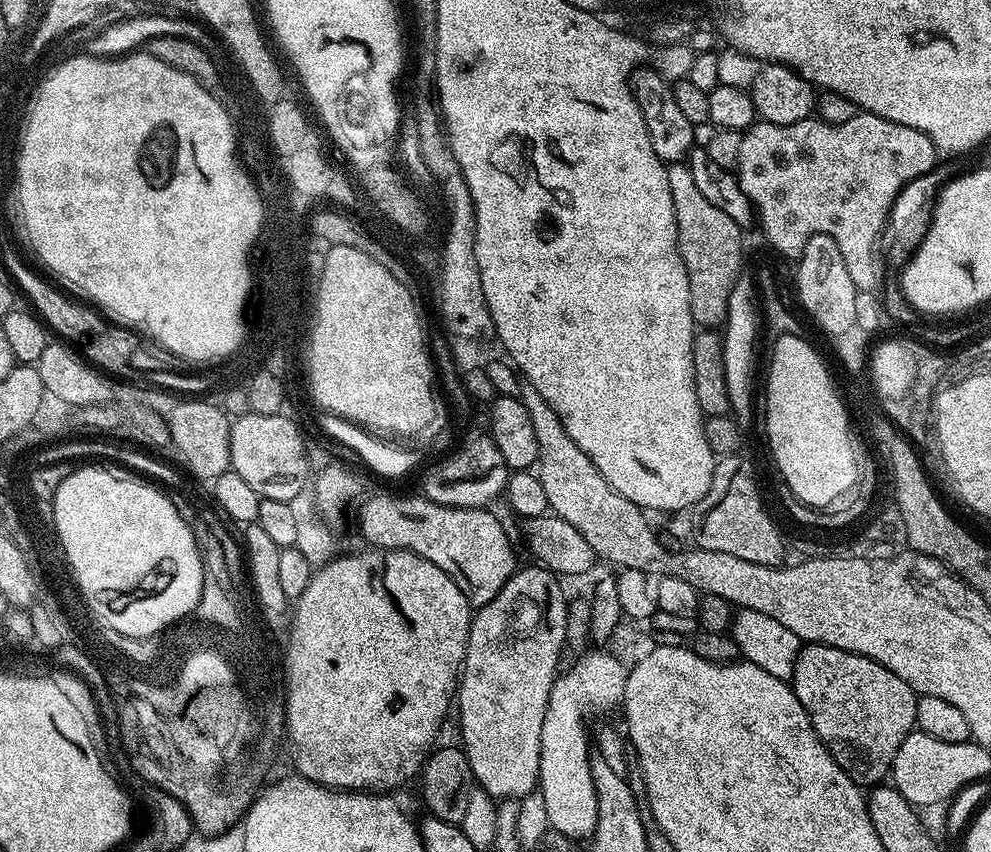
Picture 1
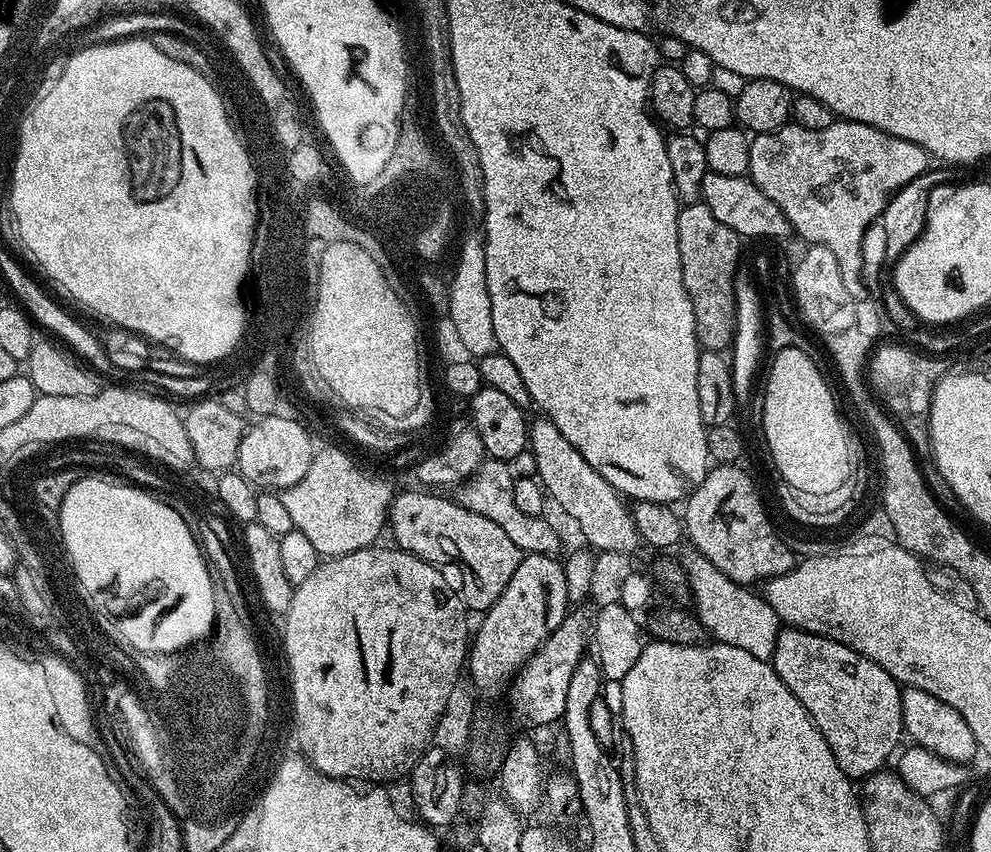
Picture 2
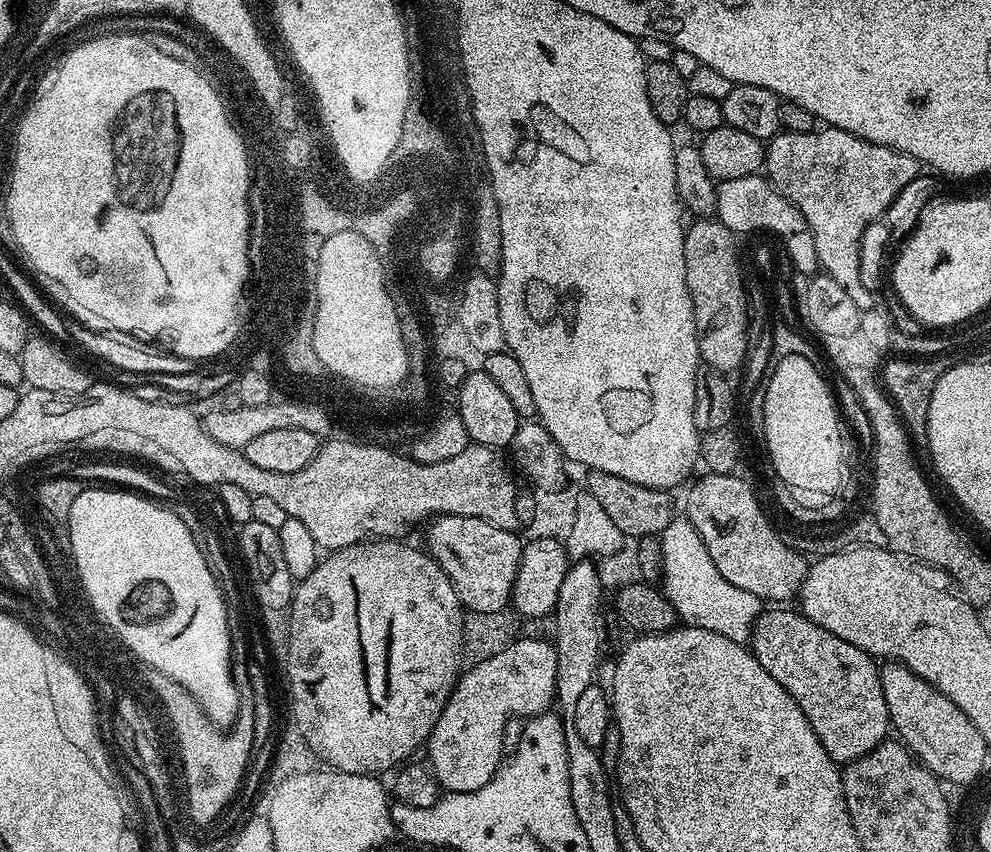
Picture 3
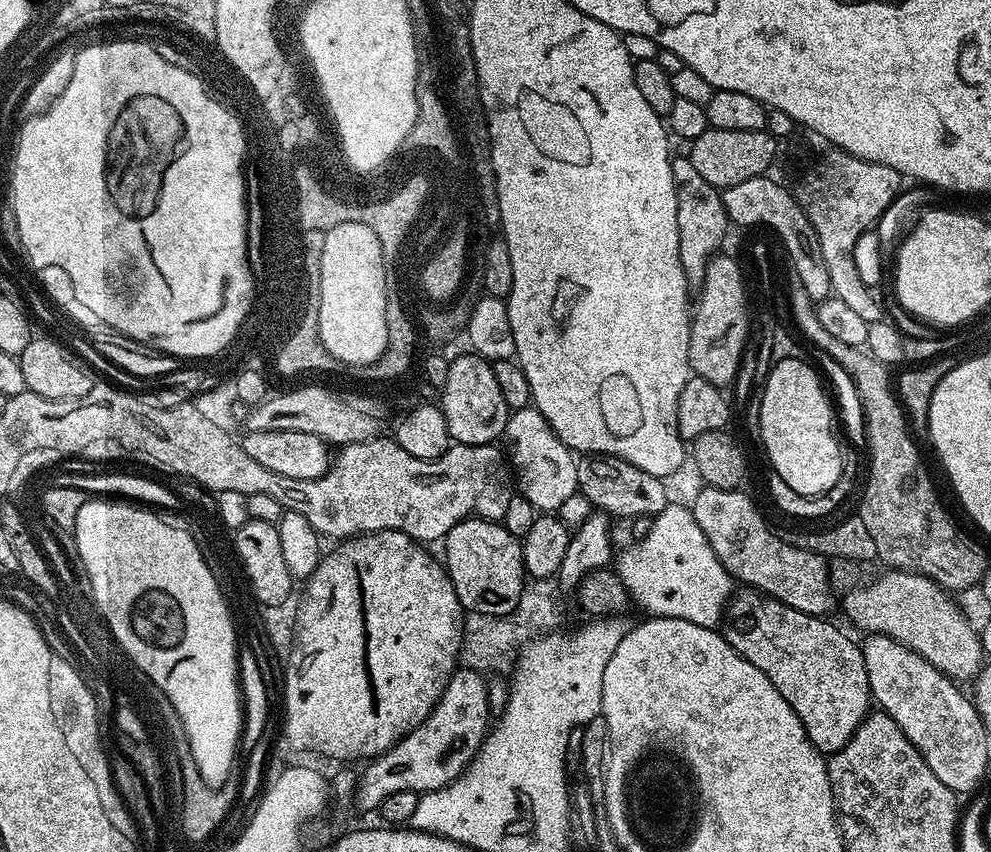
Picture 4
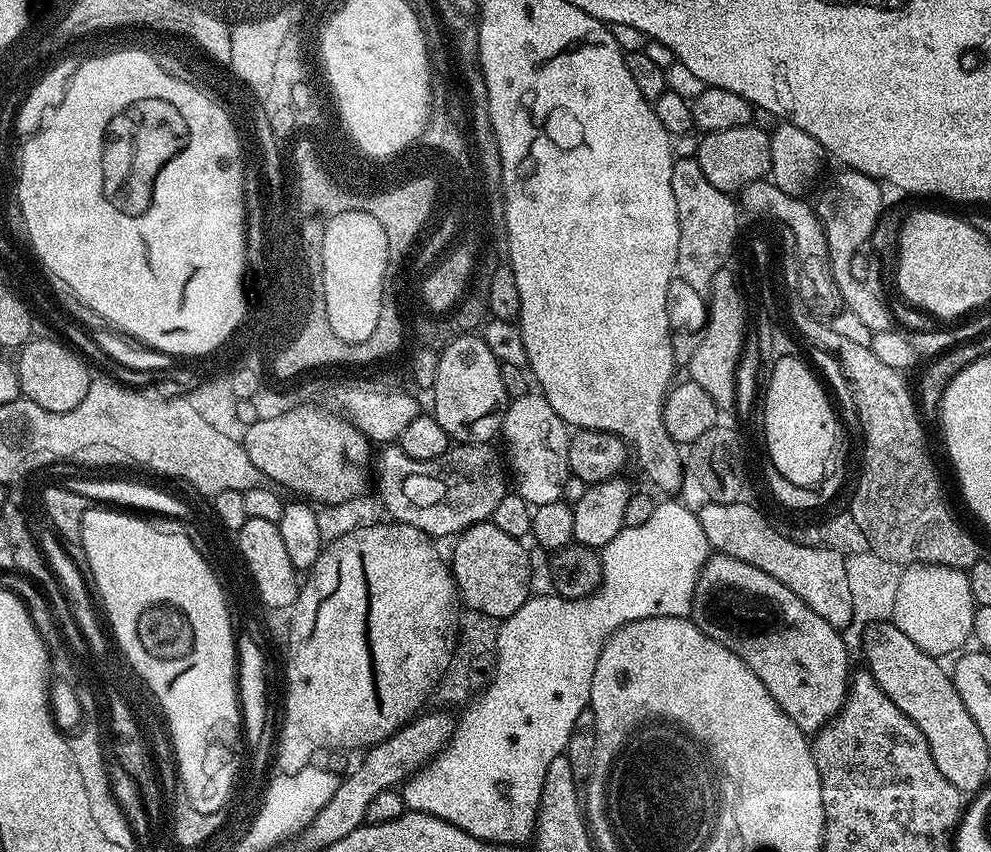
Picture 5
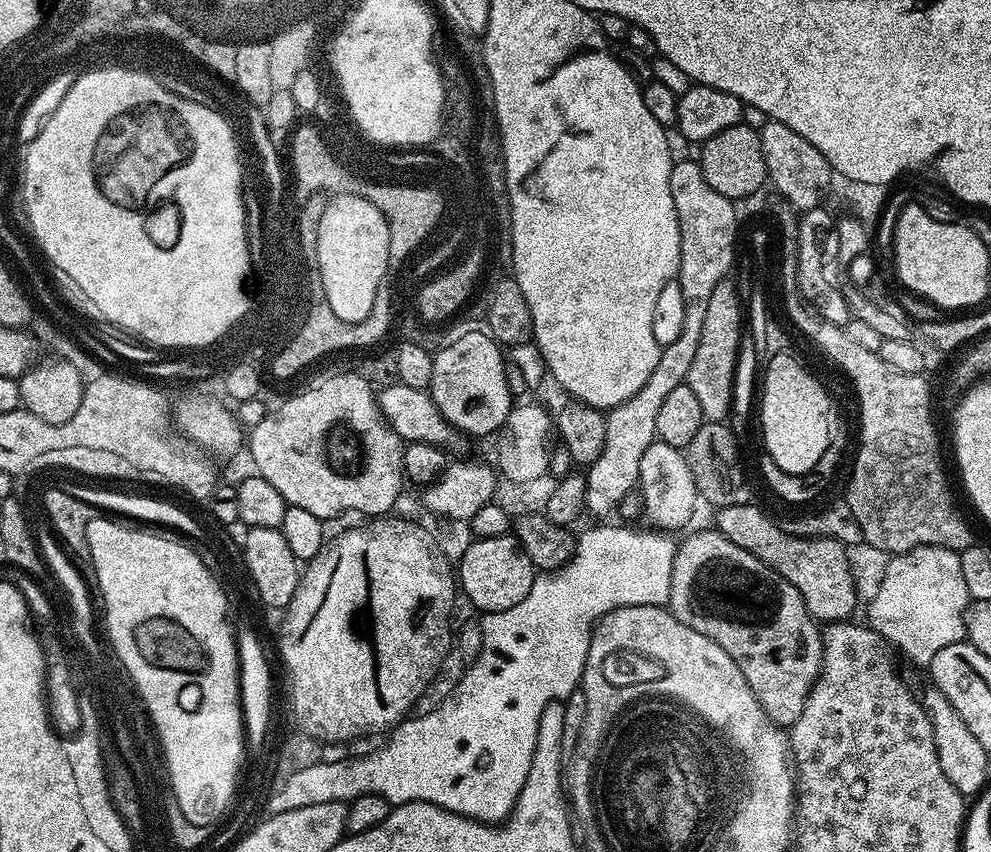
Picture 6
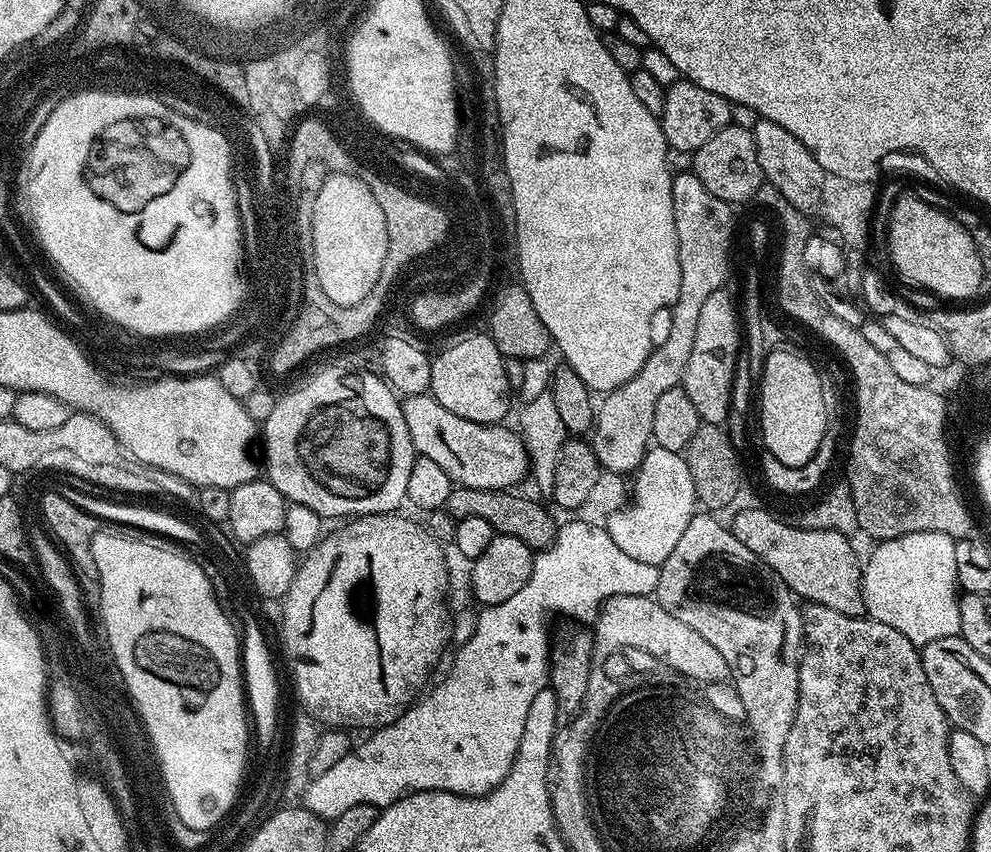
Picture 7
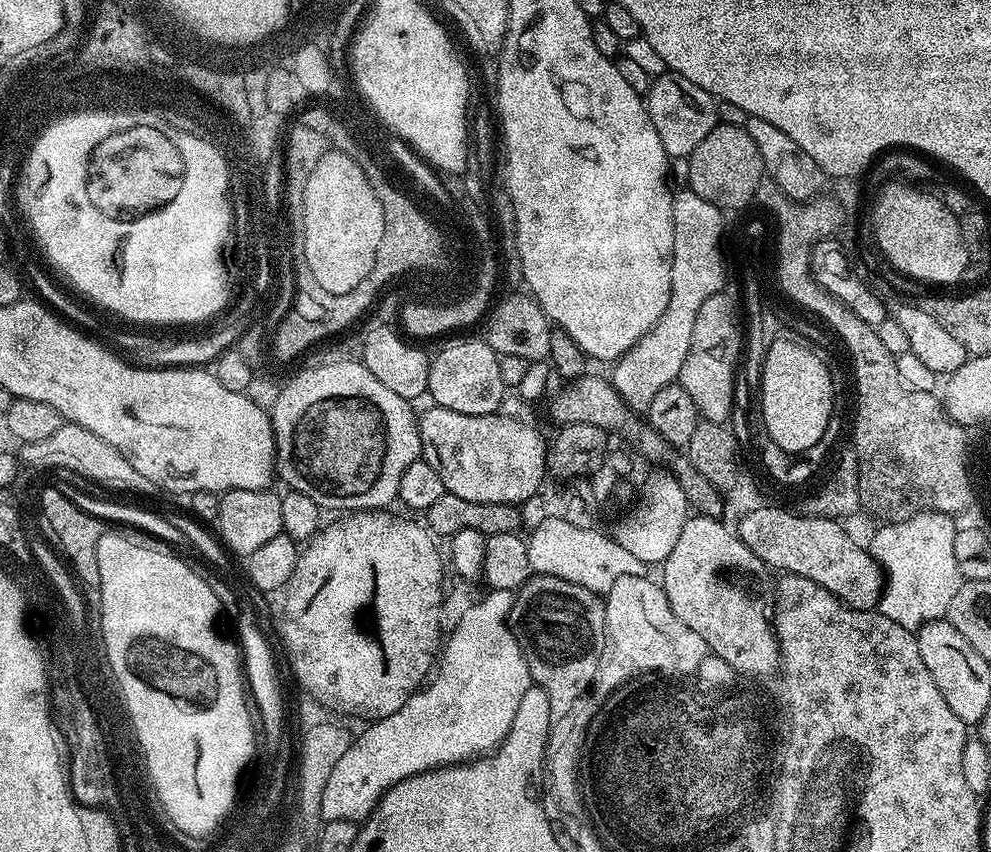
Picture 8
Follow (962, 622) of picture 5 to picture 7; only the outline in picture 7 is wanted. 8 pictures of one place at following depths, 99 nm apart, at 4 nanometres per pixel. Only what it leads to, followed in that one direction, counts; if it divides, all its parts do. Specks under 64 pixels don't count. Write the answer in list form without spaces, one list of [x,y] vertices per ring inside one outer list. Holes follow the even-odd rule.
[[[918,531],[915,534],[900,535],[898,538],[879,541],[866,558],[861,584],[865,613],[871,620],[884,622],[906,635],[916,647],[924,647],[938,638],[959,635],[961,614],[955,565],[954,546],[956,541],[941,531]]]

